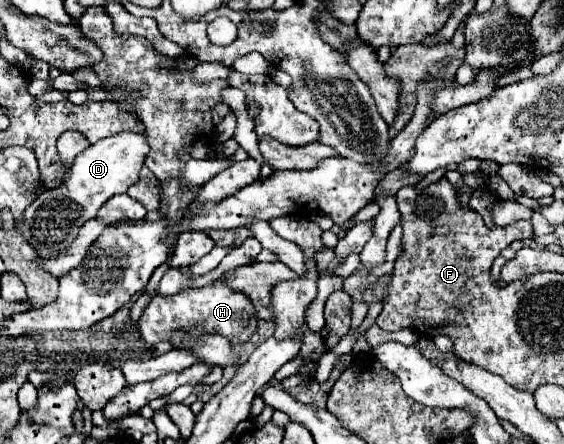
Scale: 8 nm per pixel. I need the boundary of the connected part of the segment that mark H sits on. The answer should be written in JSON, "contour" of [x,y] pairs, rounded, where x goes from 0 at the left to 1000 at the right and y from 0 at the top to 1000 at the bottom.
{"contour":[[[383,633],[362,651],[330,651],[301,669],[287,669],[287,664],[273,669],[252,709],[248,755],[262,777],[280,777],[287,768],[298,768],[298,759],[309,745],[348,741],[344,736],[348,727],[355,727],[351,745],[358,750],[365,745],[365,750],[397,755],[411,777],[429,777],[450,755],[457,736],[457,714],[447,678],[433,660],[415,655],[401,633]]]}

